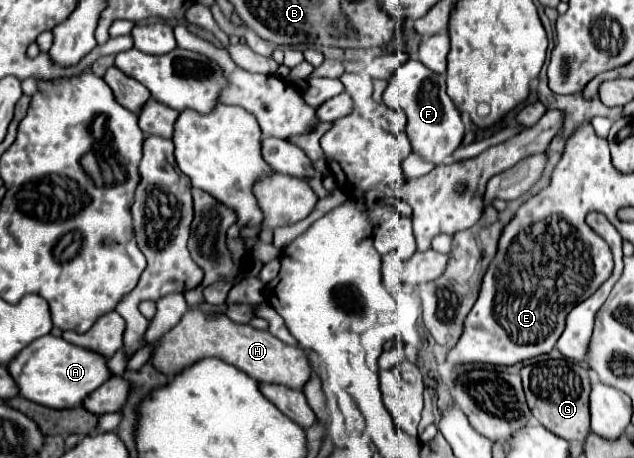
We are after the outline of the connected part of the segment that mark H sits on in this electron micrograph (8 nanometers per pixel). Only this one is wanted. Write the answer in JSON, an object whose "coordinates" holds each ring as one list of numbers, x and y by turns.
{"coordinates":[[190,307,188,313,184,313,182,321,178,321,178,325,170,329,170,333,164,333,154,343,150,363,166,377,174,377,186,365,192,365,202,357,218,357,260,383,278,383,290,389,302,389,312,373,306,355,298,347,282,343,270,331,260,331,250,325,238,325,224,313,202,313,198,307]]}

